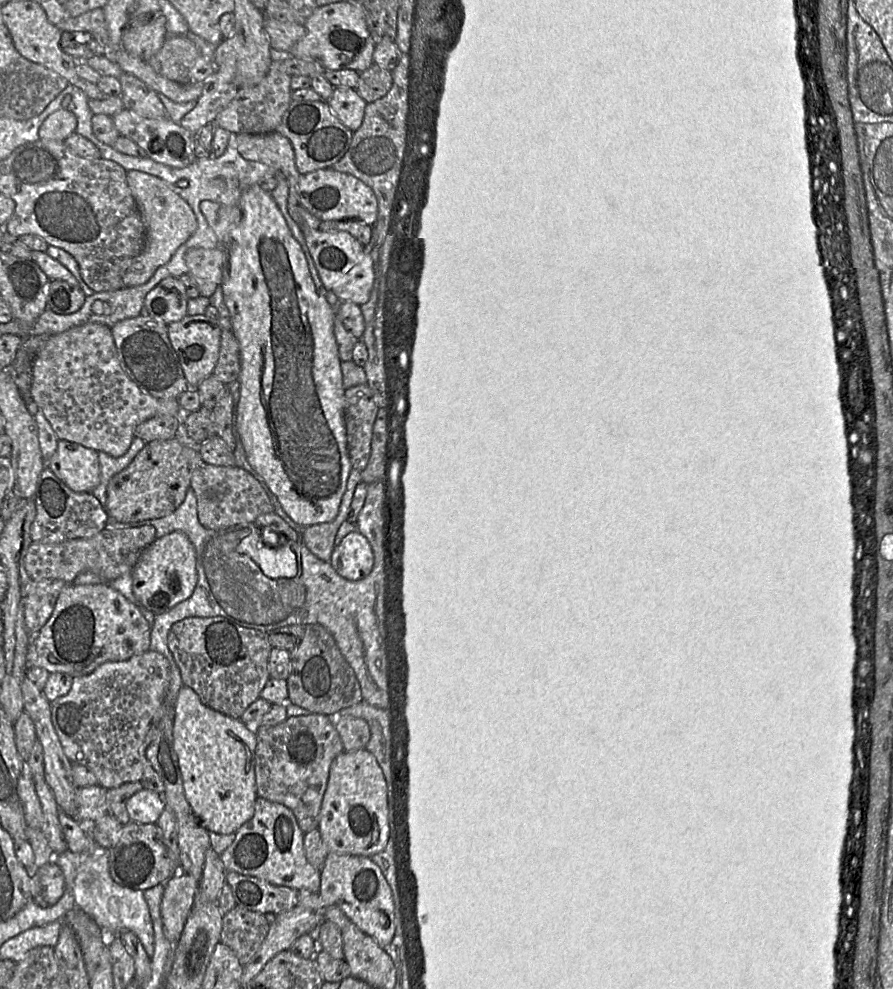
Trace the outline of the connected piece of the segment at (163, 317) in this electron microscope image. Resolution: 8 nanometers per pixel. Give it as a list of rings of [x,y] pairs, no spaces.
[[[167,277],[147,293],[143,313],[170,324],[188,315],[188,299],[183,283],[178,278]]]

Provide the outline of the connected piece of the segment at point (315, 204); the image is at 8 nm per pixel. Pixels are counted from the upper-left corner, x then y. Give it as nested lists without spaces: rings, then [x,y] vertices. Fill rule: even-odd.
[[[326,168],[300,175],[297,194],[300,206],[321,221],[352,219],[372,226],[377,219],[375,193],[364,182],[347,173]]]

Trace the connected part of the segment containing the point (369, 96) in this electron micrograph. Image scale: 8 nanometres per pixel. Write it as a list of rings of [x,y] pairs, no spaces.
[[[373,63],[368,69],[359,73],[356,90],[367,103],[382,98],[392,86],[391,71],[377,64]]]

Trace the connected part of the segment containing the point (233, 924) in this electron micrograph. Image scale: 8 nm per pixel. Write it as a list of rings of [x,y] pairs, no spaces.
[[[235,906],[223,915],[220,943],[229,947],[244,967],[259,950],[269,927],[263,914]]]

